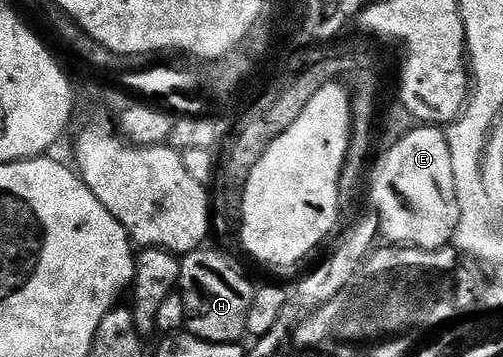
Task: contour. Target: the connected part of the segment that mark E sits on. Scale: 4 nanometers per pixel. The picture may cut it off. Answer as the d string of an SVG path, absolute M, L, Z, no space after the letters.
M416 125L409 133L405 133L405 137L401 137L401 141L397 141L393 146L386 148L379 159L379 164L374 167L369 175L369 183L371 179L371 199L379 206L379 215L377 214L377 222L382 238L388 244L402 245L405 247L420 247L421 249L437 249L438 247L446 247L455 238L455 230L457 229L457 221L459 220L459 202L457 201L457 185L453 181L453 157L449 153L449 145L447 144L446 134L438 126L423 127Z

